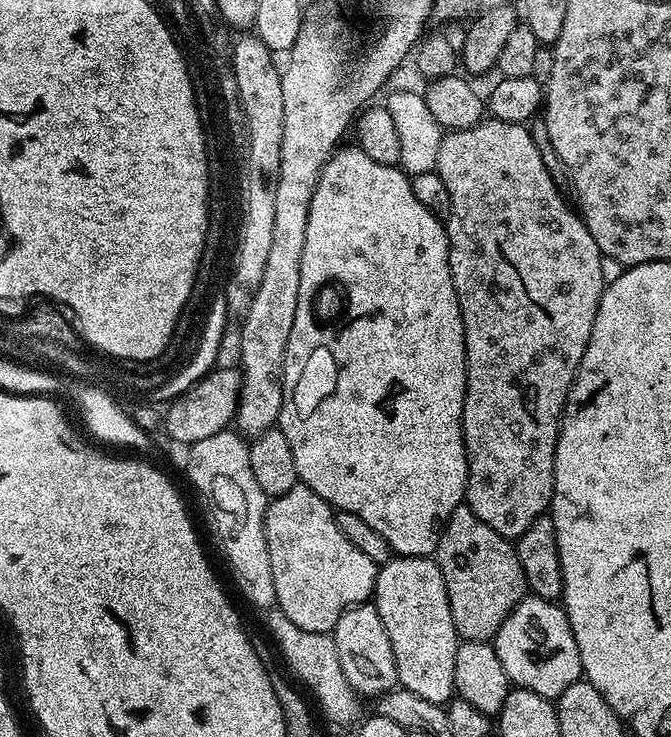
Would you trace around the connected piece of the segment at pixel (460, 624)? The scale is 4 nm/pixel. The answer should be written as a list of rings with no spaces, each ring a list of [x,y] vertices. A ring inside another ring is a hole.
[[[467,503],[460,504],[454,510],[454,514],[449,518],[448,524],[444,528],[444,533],[440,535],[440,541],[436,547],[434,553],[434,559],[436,565],[442,570],[442,578],[446,582],[446,594],[450,598],[450,614],[454,618],[454,626],[456,627],[456,635],[461,641],[466,640],[487,640],[489,642],[495,641],[498,630],[502,626],[502,622],[506,622],[506,618],[519,606],[521,600],[524,599],[526,593],[529,591],[528,583],[524,577],[524,571],[522,566],[518,562],[516,557],[516,549],[505,537],[499,536],[494,530],[490,530],[490,526],[486,526],[486,522],[482,522],[482,518],[478,518],[476,515],[468,509]]]

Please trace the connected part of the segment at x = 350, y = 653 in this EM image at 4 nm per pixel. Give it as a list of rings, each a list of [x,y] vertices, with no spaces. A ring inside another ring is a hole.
[[[365,602],[347,608],[330,635],[337,646],[338,662],[341,663],[346,682],[355,693],[364,698],[375,698],[397,687],[394,650],[390,646],[386,626],[382,626],[382,618],[378,618],[375,603]]]

